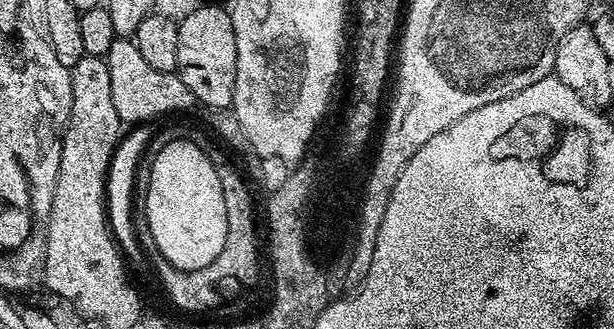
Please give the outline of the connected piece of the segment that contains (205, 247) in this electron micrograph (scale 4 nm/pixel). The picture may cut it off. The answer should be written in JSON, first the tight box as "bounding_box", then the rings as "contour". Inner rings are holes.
{"bounding_box":[146,139,226,269],"contour":[[[192,139],[184,141],[172,141],[158,151],[150,167],[150,187],[146,196],[146,217],[150,223],[150,232],[154,235],[154,243],[158,247],[158,251],[168,260],[174,268],[180,269],[201,269],[207,264],[214,263],[214,259],[218,259],[218,251],[222,251],[222,247],[226,243],[226,199],[222,191],[222,182],[218,179],[218,171],[214,167],[214,163],[210,163],[210,159],[204,153],[204,145],[198,143],[195,145]]]}

